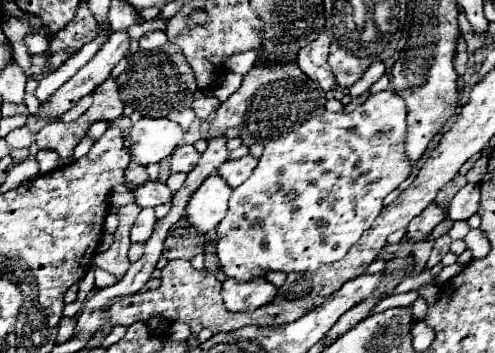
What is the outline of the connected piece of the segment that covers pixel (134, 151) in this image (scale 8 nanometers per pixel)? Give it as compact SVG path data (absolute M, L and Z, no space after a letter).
M165 117L141 119L131 125L131 149L129 153L141 163L151 165L169 157L171 151L183 141L185 131L179 123Z

